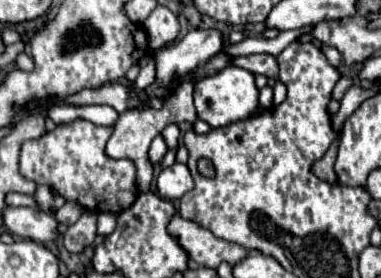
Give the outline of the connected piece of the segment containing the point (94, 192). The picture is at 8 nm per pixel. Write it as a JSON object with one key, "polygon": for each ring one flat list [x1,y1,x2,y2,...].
{"polygon":[[76,119,68,125,56,125,54,131,38,139,22,143,20,173,38,185,50,185,68,201,78,201,88,211,122,213,138,197,132,161,116,161,104,155,104,143,112,135,112,127,100,127,86,119]]}

